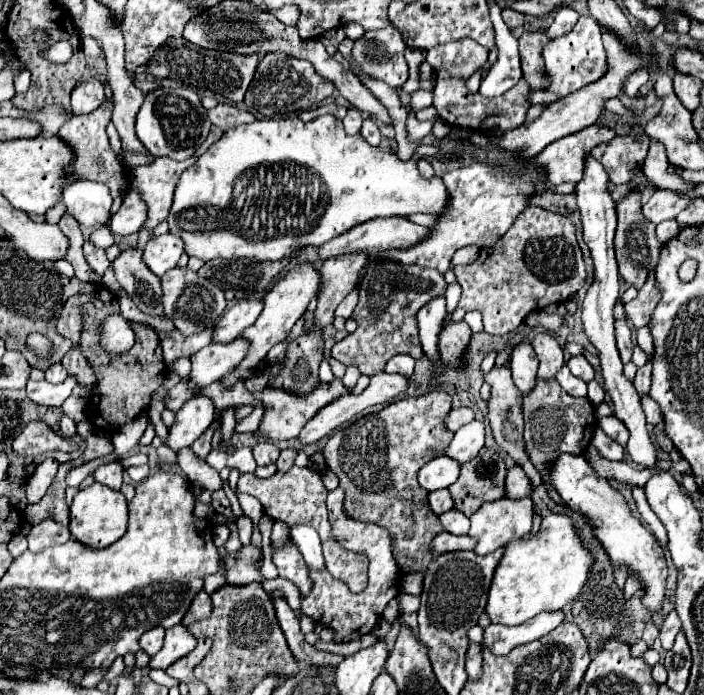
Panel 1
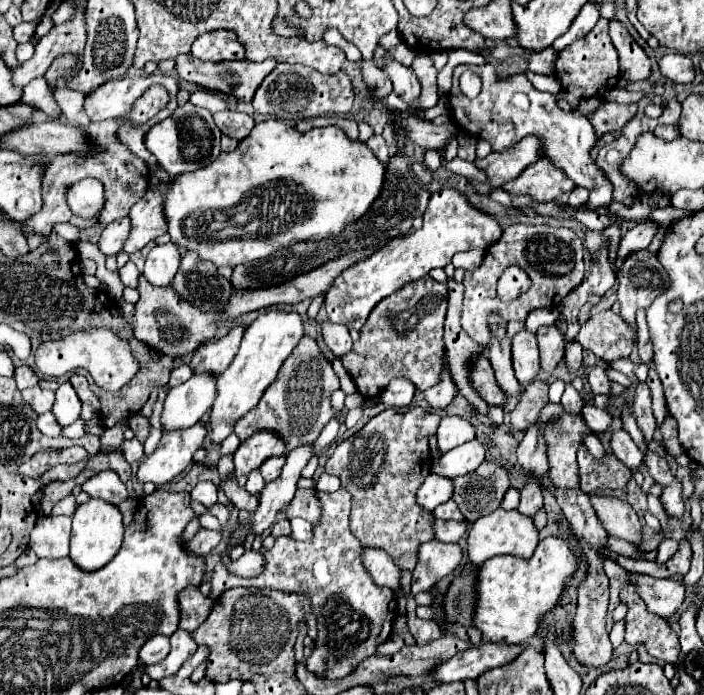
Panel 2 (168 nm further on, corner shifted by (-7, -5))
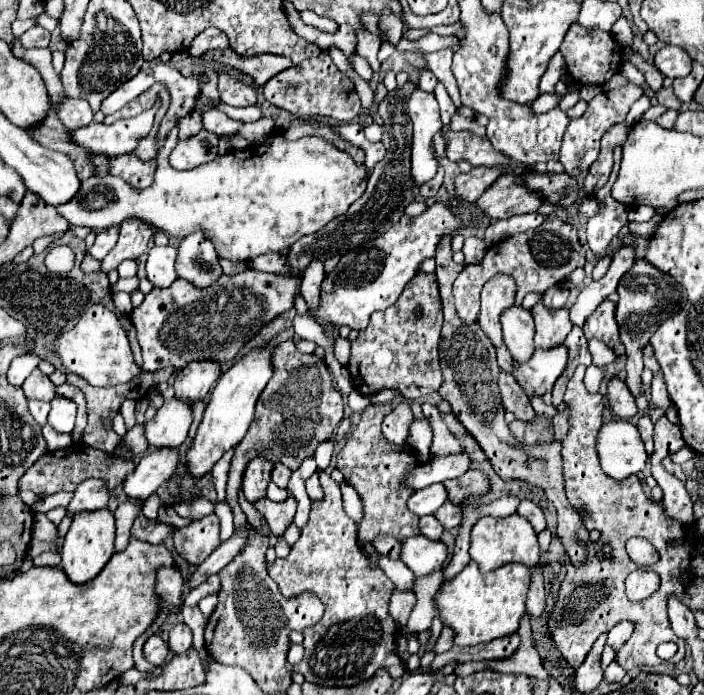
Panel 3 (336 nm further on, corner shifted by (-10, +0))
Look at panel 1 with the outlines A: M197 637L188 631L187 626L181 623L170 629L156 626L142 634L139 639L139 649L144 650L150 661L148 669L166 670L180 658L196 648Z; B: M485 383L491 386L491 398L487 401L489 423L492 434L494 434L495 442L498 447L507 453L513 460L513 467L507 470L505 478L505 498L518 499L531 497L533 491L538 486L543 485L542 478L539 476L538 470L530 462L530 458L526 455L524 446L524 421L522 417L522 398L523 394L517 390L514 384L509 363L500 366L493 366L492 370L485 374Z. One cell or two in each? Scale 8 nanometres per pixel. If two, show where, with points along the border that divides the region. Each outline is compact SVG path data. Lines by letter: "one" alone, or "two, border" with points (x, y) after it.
A: two, border (165, 629), (160, 649), (150, 656)
B: two, border (514, 464), (516, 463), (524, 472), (529, 480), (532, 491)

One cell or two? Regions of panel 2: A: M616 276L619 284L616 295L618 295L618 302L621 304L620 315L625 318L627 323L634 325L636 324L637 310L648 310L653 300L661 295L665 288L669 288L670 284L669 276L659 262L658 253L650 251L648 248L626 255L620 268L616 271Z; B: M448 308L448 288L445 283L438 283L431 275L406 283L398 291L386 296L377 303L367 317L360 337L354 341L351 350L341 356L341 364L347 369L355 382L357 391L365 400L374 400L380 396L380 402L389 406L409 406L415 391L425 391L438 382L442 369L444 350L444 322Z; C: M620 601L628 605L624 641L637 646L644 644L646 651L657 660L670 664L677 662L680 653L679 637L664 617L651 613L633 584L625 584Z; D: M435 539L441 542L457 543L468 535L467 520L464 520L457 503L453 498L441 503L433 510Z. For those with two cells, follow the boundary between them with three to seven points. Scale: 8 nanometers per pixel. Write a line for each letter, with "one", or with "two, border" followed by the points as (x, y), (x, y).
A: one
B: two, border (416, 388), (405, 375), (398, 375), (389, 381), (380, 395)
C: one
D: two, border (436, 520), (450, 519), (464, 520)

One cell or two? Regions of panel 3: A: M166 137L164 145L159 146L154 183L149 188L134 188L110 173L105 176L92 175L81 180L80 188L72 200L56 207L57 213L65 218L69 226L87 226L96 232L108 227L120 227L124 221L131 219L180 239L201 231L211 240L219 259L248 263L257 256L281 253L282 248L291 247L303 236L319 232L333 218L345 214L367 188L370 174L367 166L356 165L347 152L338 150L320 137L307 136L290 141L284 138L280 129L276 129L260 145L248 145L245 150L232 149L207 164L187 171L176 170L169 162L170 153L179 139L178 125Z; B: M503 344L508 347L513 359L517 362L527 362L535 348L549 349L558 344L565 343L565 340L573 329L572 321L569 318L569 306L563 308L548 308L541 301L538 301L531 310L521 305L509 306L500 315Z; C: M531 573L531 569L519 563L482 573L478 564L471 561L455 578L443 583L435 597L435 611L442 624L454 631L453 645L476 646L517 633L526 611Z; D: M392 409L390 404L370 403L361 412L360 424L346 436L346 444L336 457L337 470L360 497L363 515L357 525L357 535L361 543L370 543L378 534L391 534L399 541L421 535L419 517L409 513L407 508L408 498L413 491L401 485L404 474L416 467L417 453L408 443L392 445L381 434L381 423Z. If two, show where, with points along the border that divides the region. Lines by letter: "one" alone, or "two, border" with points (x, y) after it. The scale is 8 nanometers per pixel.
A: one
B: two, border (531, 310), (530, 313), (534, 324), (533, 343), (535, 347)
C: one
D: one

